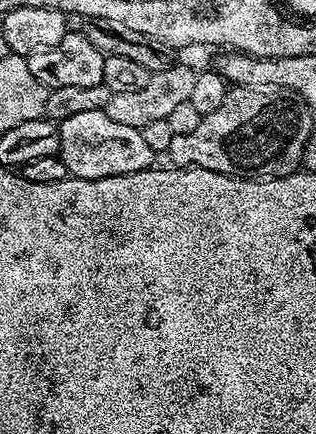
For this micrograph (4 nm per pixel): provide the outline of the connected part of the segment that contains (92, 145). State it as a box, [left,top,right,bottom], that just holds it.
[59,110,154,180]

